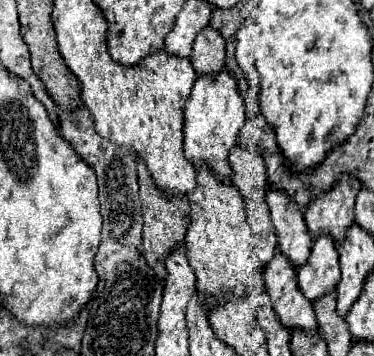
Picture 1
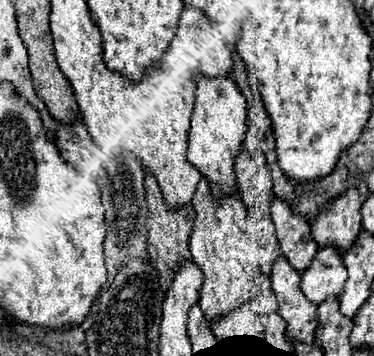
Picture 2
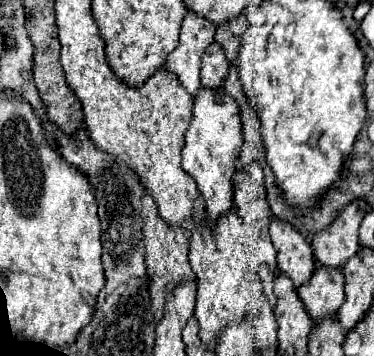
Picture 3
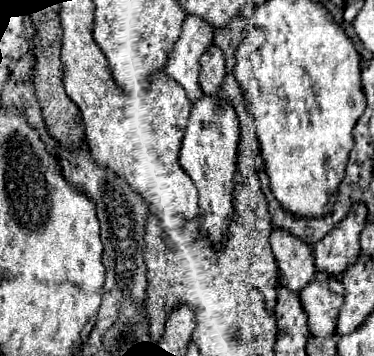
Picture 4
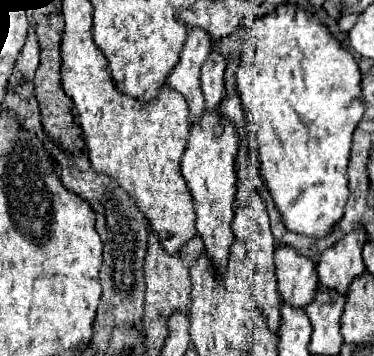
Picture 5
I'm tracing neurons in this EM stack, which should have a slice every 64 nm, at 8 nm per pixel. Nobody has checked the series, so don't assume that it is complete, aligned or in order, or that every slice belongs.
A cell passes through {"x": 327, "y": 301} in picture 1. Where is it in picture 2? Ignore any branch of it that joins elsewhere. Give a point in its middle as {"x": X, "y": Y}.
{"x": 333, "y": 329}

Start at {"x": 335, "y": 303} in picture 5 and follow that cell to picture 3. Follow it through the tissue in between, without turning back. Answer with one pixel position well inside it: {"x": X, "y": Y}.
{"x": 324, "y": 297}

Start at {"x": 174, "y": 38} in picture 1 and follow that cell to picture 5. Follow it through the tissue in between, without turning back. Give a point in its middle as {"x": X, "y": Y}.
{"x": 185, "y": 79}

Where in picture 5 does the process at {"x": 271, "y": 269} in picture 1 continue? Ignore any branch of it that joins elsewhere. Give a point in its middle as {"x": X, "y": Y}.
{"x": 295, "y": 326}

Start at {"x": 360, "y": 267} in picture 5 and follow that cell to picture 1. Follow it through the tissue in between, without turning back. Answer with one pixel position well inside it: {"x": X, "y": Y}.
{"x": 330, "y": 215}

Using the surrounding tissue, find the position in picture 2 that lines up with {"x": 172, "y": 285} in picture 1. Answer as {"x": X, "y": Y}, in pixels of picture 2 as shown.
{"x": 176, "y": 281}

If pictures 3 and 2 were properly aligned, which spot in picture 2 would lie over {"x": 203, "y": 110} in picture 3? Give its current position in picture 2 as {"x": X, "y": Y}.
{"x": 207, "y": 105}

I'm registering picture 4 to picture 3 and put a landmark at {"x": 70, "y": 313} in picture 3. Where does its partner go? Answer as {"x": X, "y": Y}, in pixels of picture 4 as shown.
{"x": 71, "y": 318}

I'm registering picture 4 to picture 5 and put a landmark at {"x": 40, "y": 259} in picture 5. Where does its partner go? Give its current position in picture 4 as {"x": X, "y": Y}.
{"x": 41, "y": 264}

